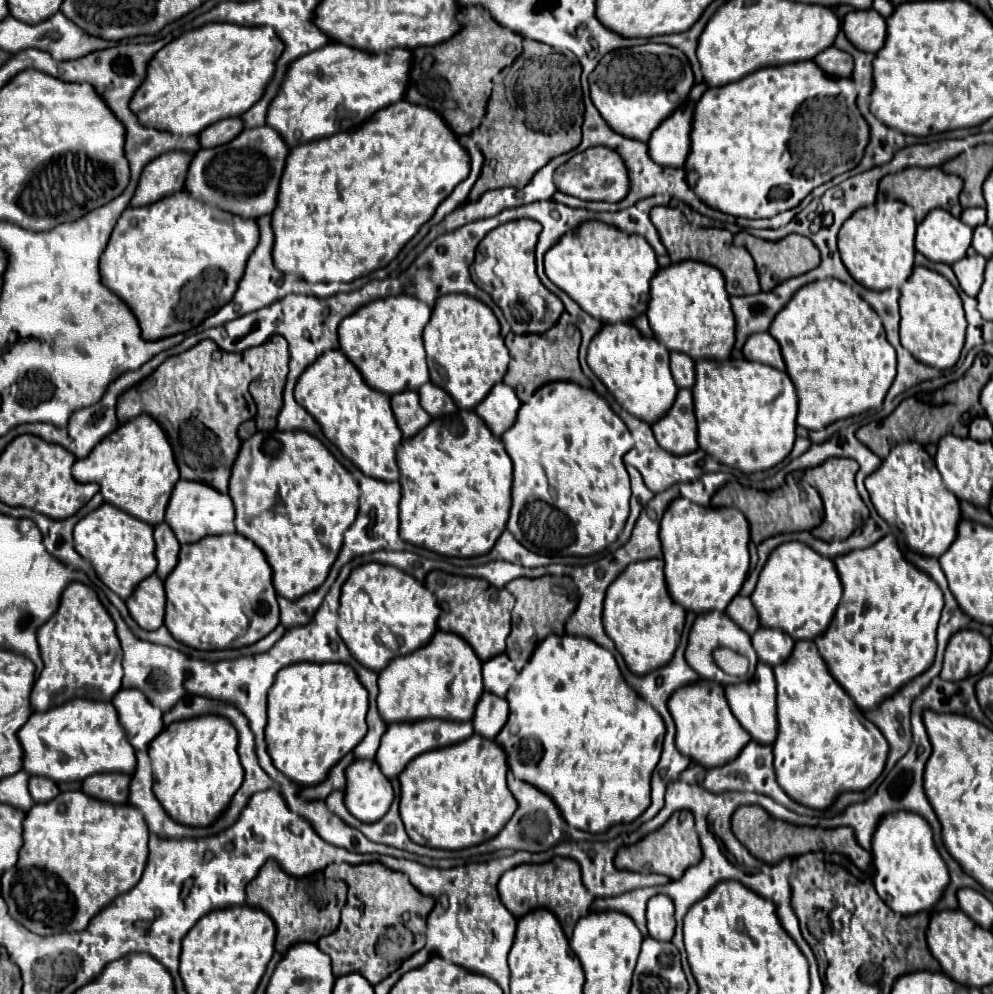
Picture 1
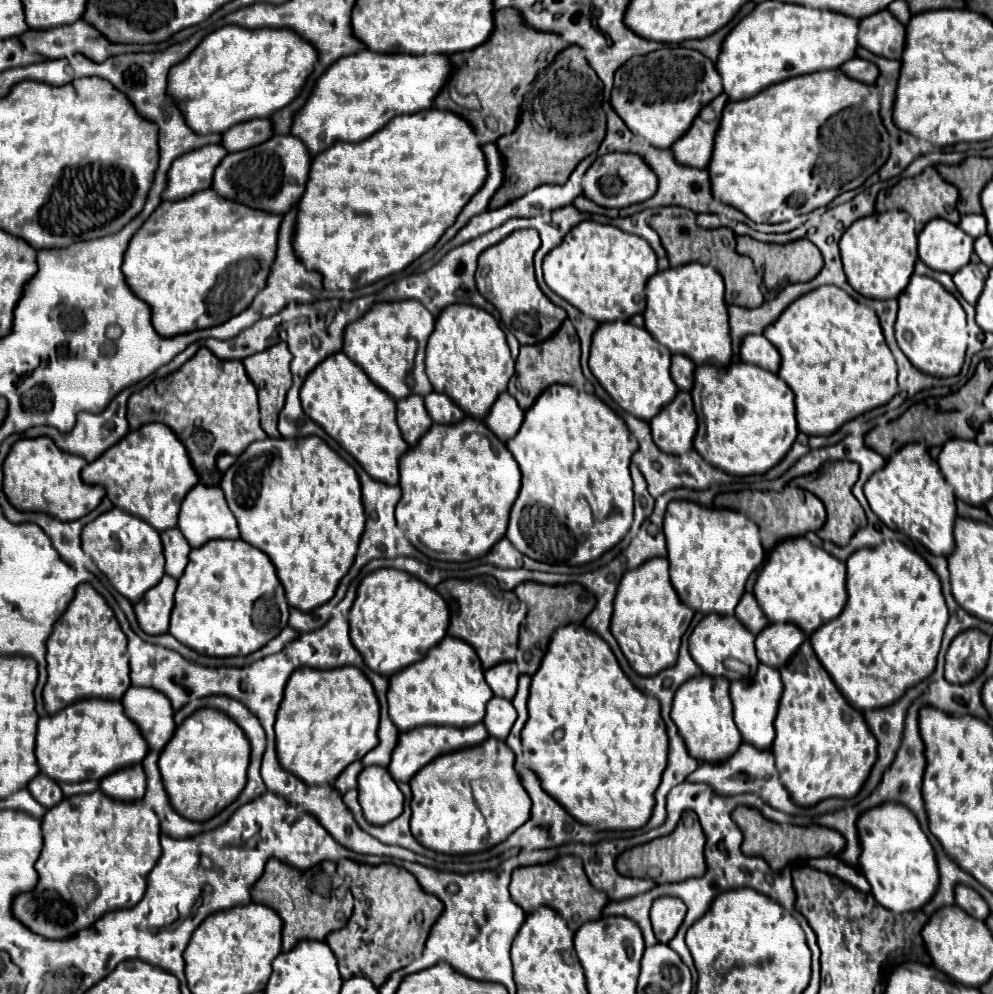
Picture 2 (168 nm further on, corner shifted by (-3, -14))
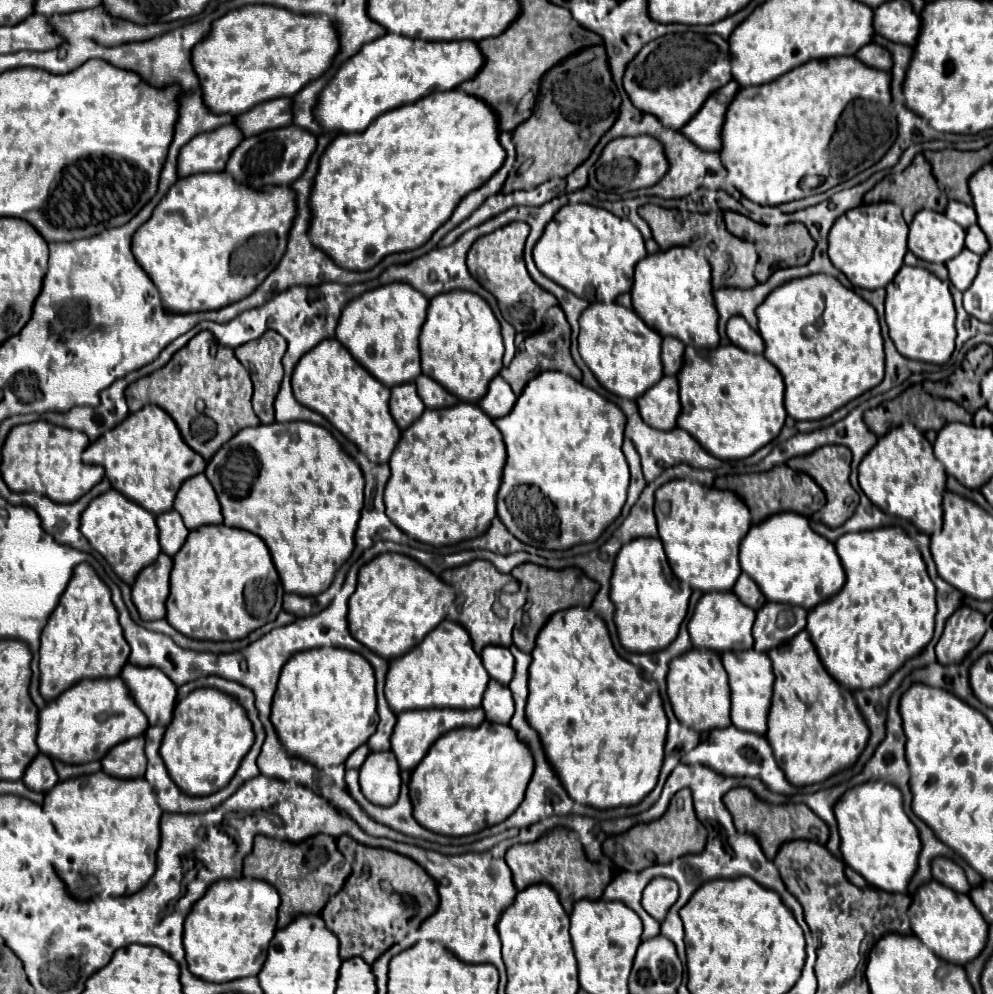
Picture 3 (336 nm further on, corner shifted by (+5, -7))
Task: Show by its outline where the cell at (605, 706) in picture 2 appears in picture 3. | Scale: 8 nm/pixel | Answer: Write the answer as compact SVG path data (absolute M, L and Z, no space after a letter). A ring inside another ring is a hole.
M572 608L556 612L556 616L548 620L532 650L528 690L526 720L538 732L544 754L572 800L598 810L608 810L636 806L648 796L656 786L664 760L668 718L662 700L658 698L656 682L650 674L616 654L606 624L592 610Z

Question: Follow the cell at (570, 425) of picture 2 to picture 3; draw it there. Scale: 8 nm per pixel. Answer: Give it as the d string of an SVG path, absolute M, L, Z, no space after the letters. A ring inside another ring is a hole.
M548 370L548 372L540 372L538 376L534 376L526 384L526 388L520 394L518 402L514 404L514 410L508 416L496 420L494 424L502 432L504 444L506 444L506 452L508 452L502 486L500 486L500 492L498 492L498 518L508 528L508 532L512 532L512 536L522 540L524 544L530 544L530 546L542 548L542 550L568 550L568 548L572 548L576 544L586 544L586 542L598 540L600 534L618 518L618 514L620 514L620 510L622 510L622 506L626 502L626 492L628 492L628 484L630 484L630 470L628 470L626 458L622 454L622 438L624 438L624 426L626 426L626 418L624 418L622 410L616 404L612 404L606 398L602 398L600 394L596 394L594 390L590 390L590 388L582 386L580 382L576 382L572 376ZM534 486L550 502L534 502Z

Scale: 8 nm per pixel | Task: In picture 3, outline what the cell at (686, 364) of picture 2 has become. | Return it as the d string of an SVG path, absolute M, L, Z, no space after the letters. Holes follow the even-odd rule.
M664 338L662 342L662 366L666 376L676 376L682 368L682 358L684 358L684 344L676 338Z

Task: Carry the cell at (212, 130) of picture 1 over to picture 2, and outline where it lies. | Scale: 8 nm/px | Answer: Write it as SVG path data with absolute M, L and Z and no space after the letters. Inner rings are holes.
M252 119L248 123L238 123L224 133L222 145L234 153L244 151L248 147L256 147L272 137L272 119Z

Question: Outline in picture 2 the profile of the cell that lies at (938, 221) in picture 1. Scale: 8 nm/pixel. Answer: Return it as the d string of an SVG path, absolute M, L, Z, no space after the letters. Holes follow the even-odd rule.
M932 219L918 235L918 257L930 269L956 273L972 257L974 239L944 219Z

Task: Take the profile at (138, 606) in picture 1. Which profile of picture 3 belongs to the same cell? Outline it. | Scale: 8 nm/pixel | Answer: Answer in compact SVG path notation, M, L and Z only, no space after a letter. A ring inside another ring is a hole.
M164 552L158 560L142 572L132 584L132 602L138 608L142 620L160 620L166 616L164 602L168 598L168 576L172 570L172 558Z

